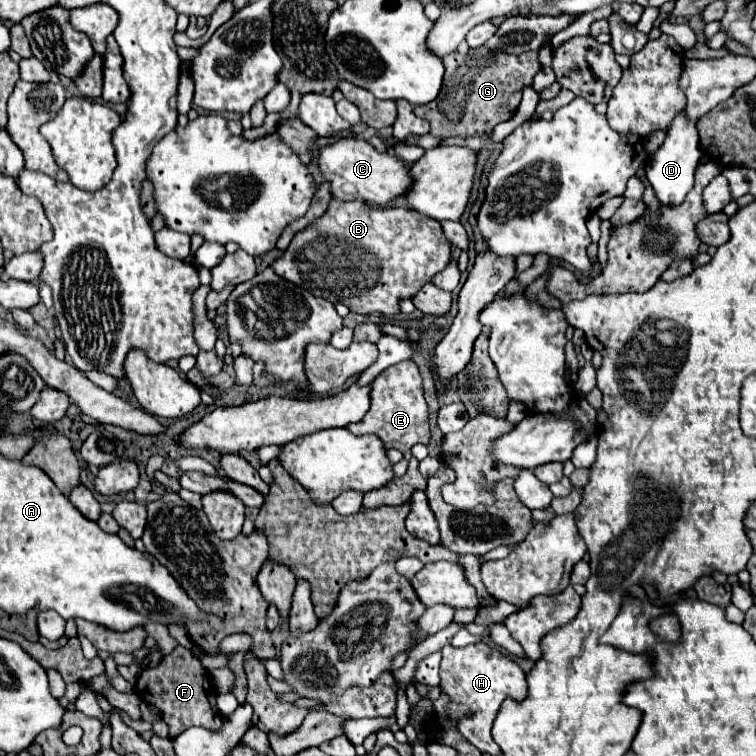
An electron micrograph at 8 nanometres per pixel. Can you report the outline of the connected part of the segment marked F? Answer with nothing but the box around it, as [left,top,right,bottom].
[137,646,223,738]

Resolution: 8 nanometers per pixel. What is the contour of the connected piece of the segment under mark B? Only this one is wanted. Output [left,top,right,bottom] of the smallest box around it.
[271,200,451,316]

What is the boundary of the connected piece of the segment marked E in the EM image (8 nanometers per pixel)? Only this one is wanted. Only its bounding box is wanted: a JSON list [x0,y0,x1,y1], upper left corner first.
[347,360,429,452]

